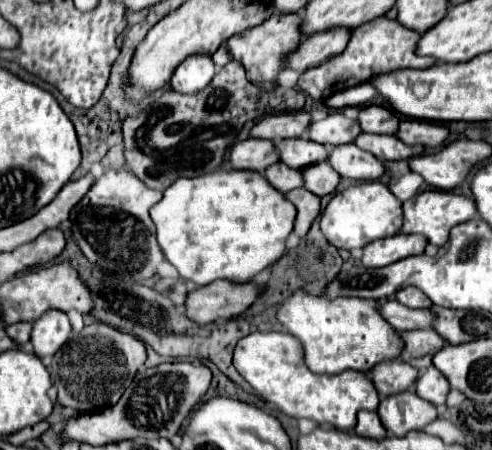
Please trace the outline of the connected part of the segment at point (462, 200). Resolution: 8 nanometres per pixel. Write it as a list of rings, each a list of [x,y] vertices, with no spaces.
[[[426,190],[404,202],[404,234],[424,234],[432,244],[444,246],[450,230],[456,224],[468,222],[476,216],[476,202],[472,198],[444,192],[444,190]]]

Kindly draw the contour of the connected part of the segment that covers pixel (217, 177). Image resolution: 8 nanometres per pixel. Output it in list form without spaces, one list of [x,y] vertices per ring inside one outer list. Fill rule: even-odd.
[[[216,170],[204,176],[176,180],[164,192],[164,198],[150,208],[150,218],[156,224],[158,244],[166,260],[182,278],[192,280],[196,286],[206,286],[220,278],[248,282],[258,272],[272,266],[284,254],[286,238],[294,228],[296,206],[254,170]]]

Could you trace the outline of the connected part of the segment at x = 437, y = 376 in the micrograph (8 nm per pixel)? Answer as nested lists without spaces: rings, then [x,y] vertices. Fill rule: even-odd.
[[[434,366],[426,368],[418,382],[416,382],[416,394],[428,402],[432,402],[434,406],[442,406],[446,404],[446,396],[450,392],[450,384],[448,380],[442,376],[442,372],[438,372]]]

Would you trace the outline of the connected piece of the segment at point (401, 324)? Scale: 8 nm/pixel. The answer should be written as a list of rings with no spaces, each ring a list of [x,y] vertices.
[[[398,300],[380,302],[380,314],[398,330],[426,330],[432,328],[436,314],[430,310],[412,310],[402,306]]]

